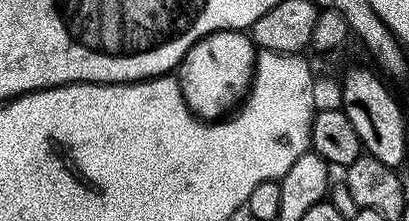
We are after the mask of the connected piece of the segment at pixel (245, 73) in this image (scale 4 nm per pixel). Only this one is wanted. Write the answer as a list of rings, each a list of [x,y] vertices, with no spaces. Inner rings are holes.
[[[243,30],[216,31],[198,40],[185,53],[178,68],[182,97],[192,113],[205,121],[223,120],[247,96],[252,86],[256,53],[257,48]]]

